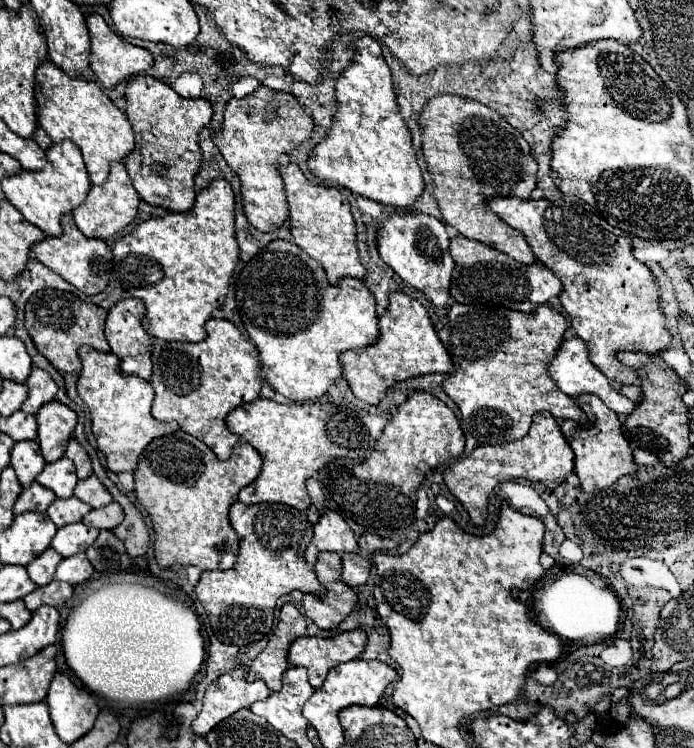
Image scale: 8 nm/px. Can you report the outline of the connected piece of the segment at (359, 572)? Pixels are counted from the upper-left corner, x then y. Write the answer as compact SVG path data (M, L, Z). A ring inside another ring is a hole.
M343 554L341 558L343 558L343 582L351 588L367 584L371 562L361 558L359 554Z

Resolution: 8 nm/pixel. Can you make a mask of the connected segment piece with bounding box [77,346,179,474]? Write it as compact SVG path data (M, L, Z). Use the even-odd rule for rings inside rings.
M83 348L81 350L81 362L83 370L79 374L77 382L77 392L85 400L85 404L91 410L91 420L93 420L93 434L97 438L97 448L105 454L107 458L107 468L115 474L121 472L135 472L137 462L141 452L157 438L177 432L179 424L177 422L159 422L151 416L151 406L153 406L153 386L139 378L139 376L129 376L121 372L119 368L119 358L115 354L103 354L93 348Z

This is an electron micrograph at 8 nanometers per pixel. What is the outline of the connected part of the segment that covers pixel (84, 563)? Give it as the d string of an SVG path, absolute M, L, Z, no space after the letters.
M83 552L63 558L63 562L57 566L57 580L69 582L73 586L85 582L91 574L93 574L93 566Z

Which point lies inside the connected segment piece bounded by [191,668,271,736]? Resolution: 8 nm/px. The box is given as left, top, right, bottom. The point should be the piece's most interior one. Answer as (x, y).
(231, 692)

